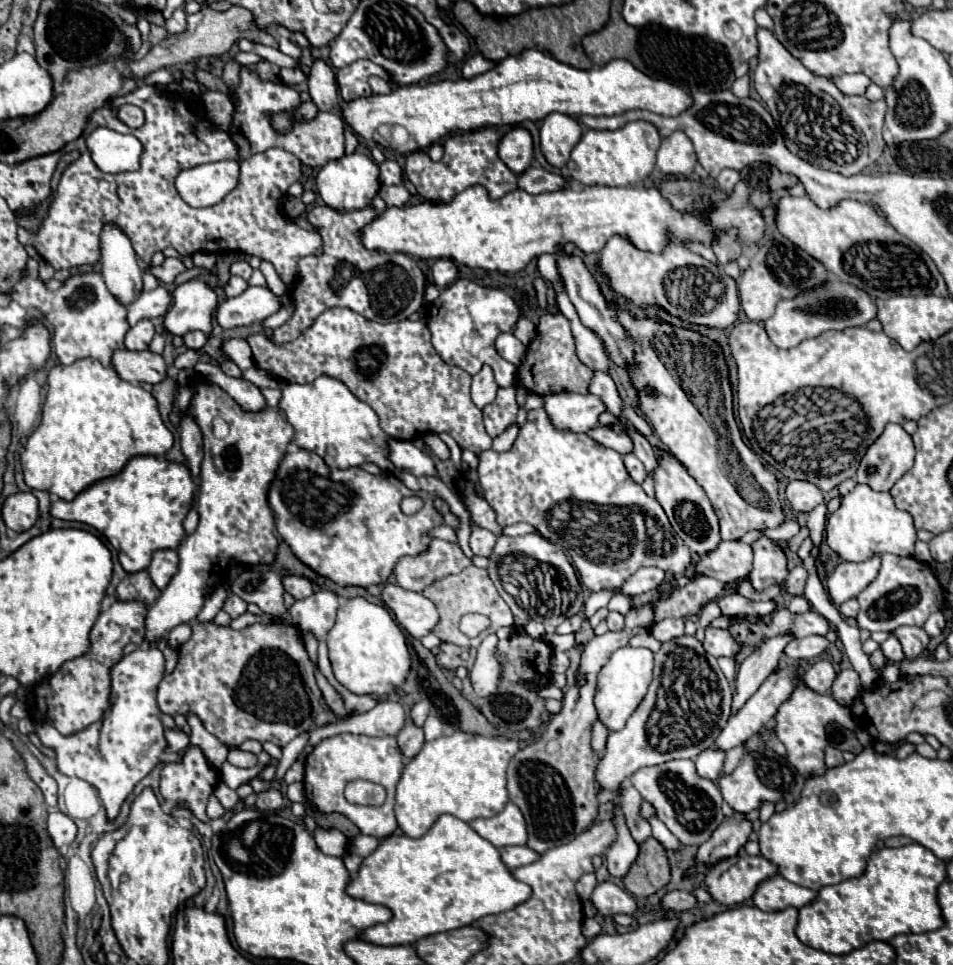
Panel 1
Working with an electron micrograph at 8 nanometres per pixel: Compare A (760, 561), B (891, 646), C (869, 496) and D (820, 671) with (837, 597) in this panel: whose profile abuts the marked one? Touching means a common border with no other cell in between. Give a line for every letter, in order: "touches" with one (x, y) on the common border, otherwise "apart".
A: apart
B: apart
C: touches (860, 561)
D: apart

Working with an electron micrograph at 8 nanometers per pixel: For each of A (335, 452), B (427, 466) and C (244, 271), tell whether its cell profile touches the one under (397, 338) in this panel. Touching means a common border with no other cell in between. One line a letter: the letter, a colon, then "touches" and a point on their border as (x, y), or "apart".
A: touches (350, 393)
B: touches (400, 439)
C: apart

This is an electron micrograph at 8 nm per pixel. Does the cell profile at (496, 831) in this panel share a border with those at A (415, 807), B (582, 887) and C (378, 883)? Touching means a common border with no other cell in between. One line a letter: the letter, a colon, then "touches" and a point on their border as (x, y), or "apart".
A: touches (491, 815)
B: apart
C: touches (482, 836)

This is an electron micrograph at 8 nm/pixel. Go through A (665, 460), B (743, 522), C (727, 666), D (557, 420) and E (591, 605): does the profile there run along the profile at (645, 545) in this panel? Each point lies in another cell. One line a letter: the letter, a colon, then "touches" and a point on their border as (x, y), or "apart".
A: touches (671, 525)
B: apart
C: apart
D: touches (564, 430)
E: touches (603, 589)

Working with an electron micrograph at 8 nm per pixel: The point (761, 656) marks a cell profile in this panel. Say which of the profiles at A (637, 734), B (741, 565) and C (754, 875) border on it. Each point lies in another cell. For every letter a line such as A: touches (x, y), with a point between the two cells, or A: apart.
A: touches (730, 702)
B: apart
C: apart

